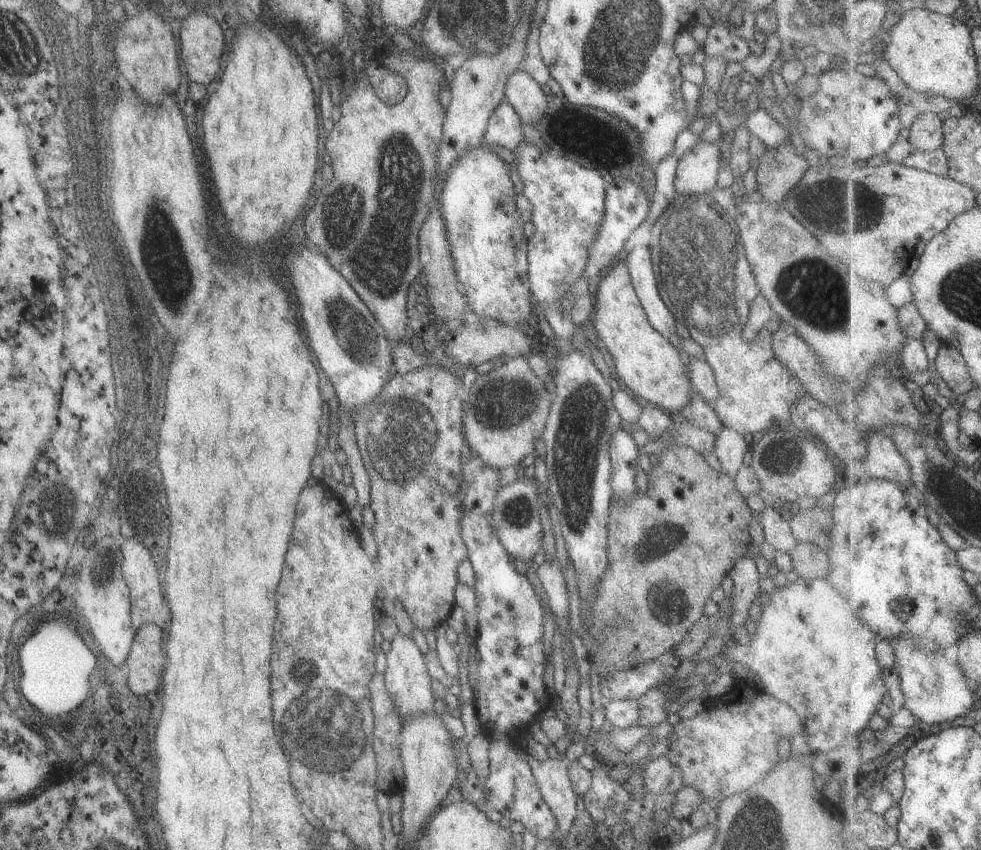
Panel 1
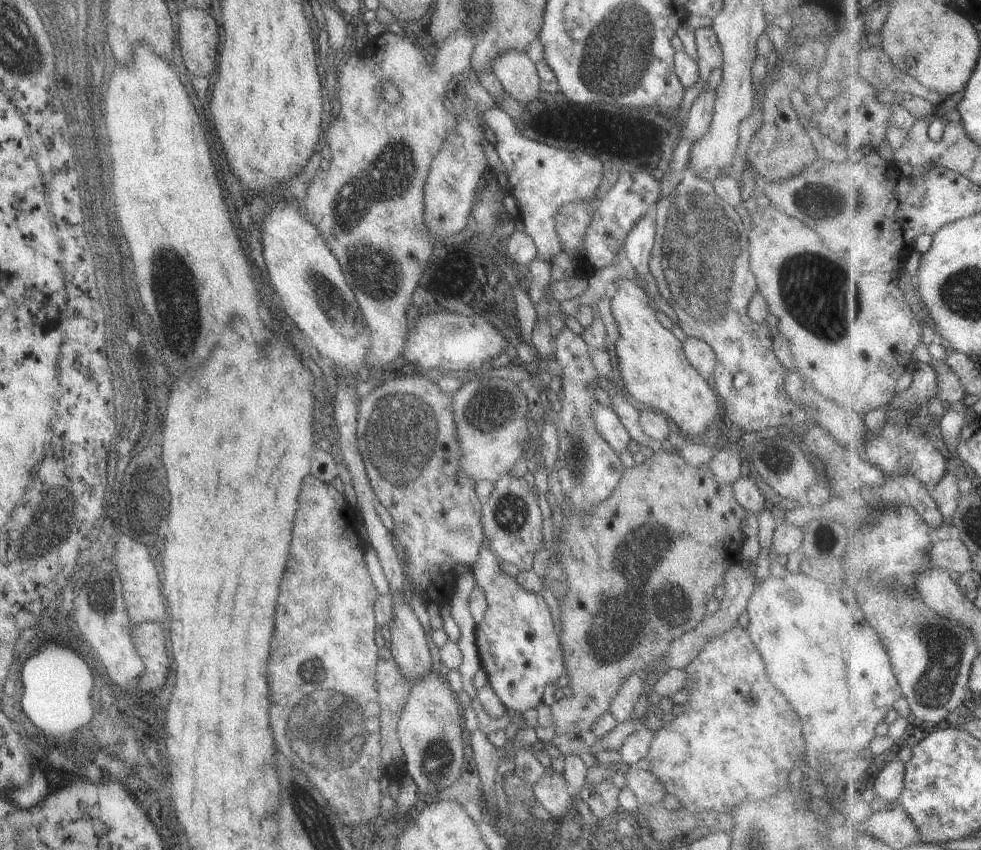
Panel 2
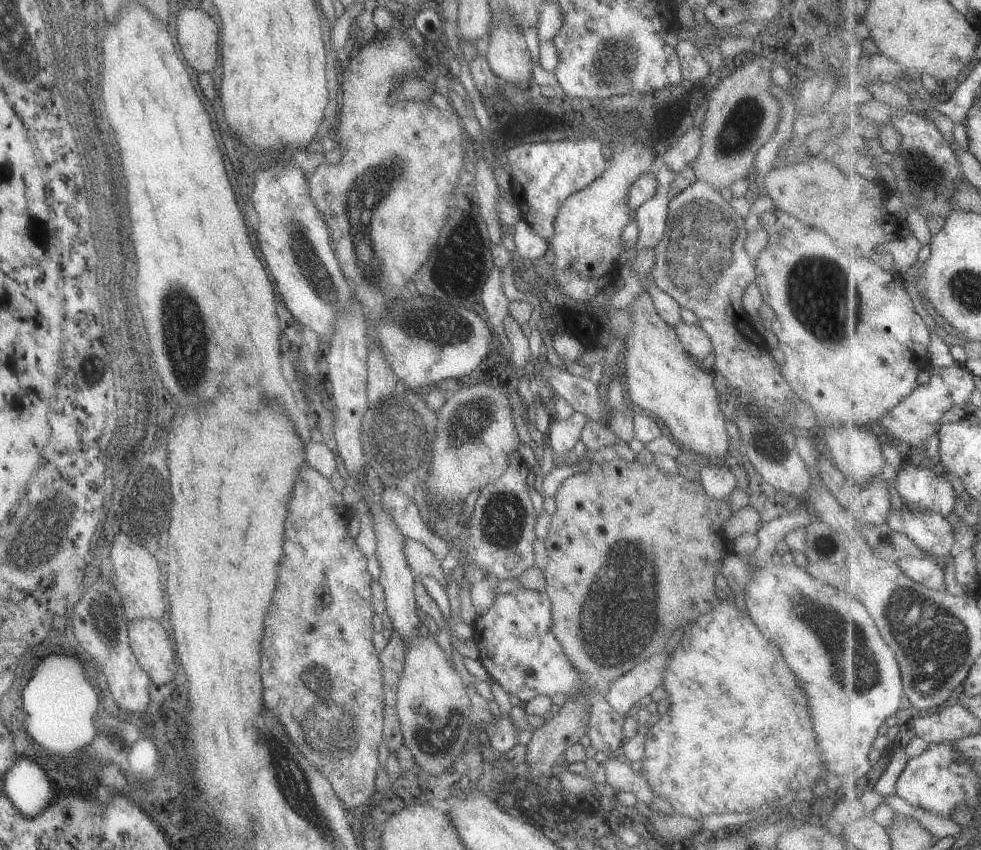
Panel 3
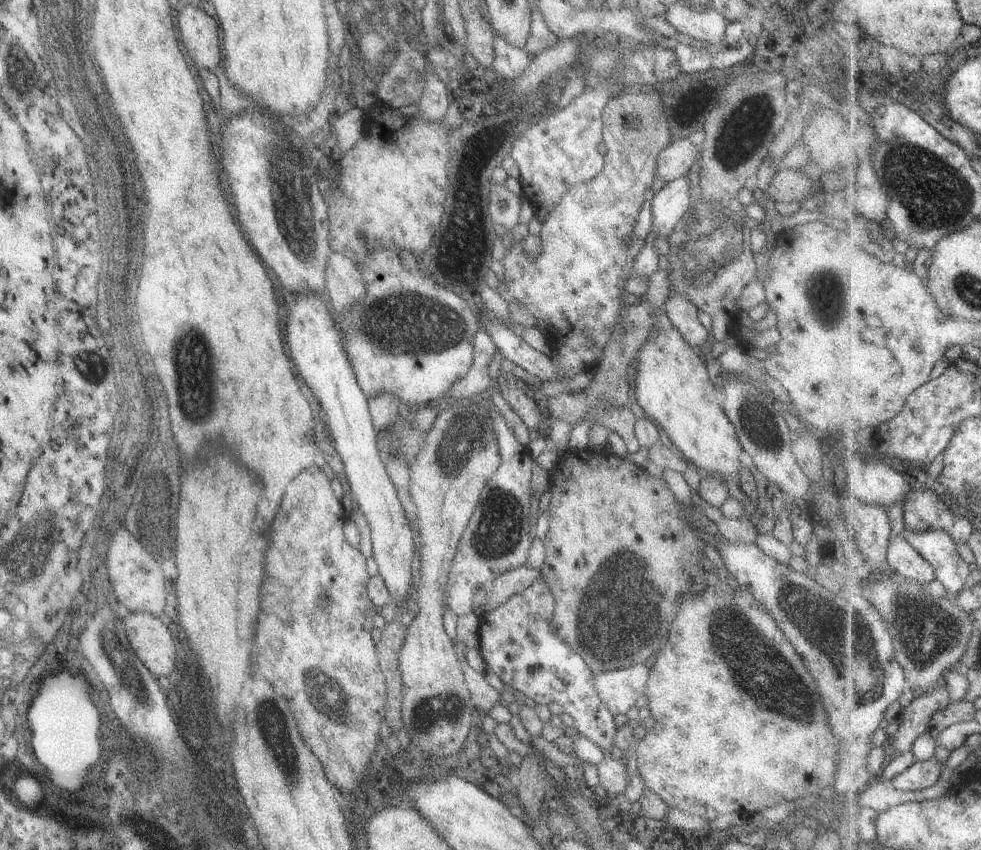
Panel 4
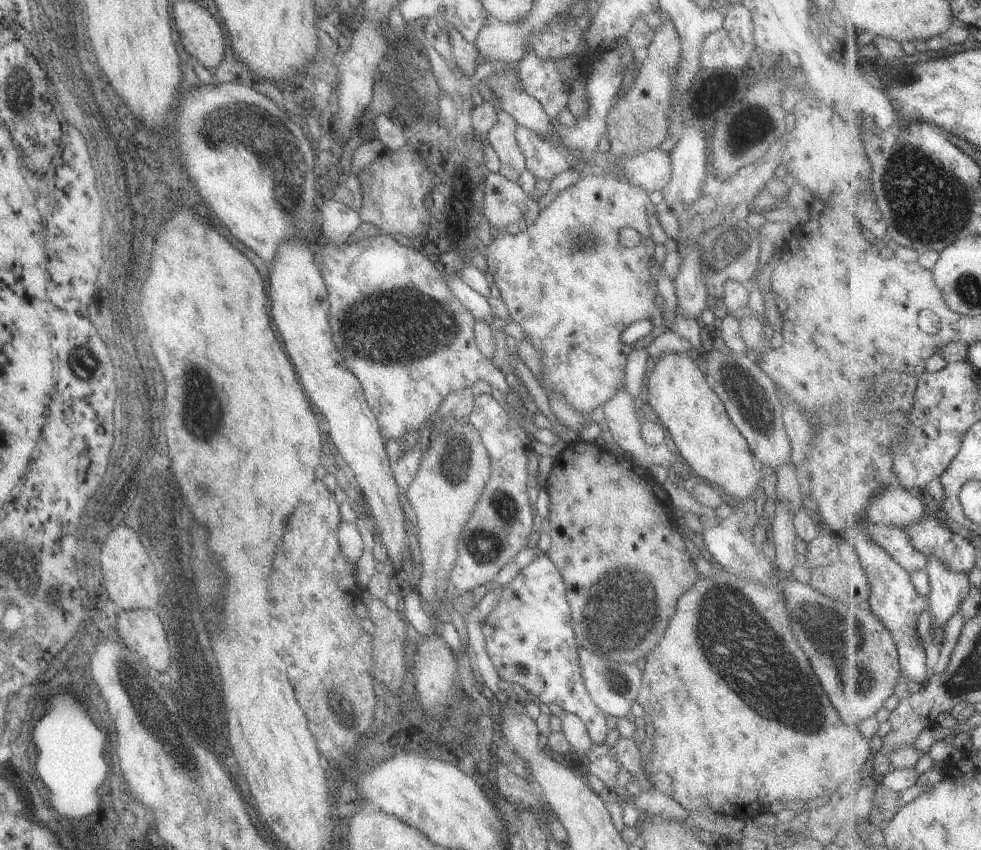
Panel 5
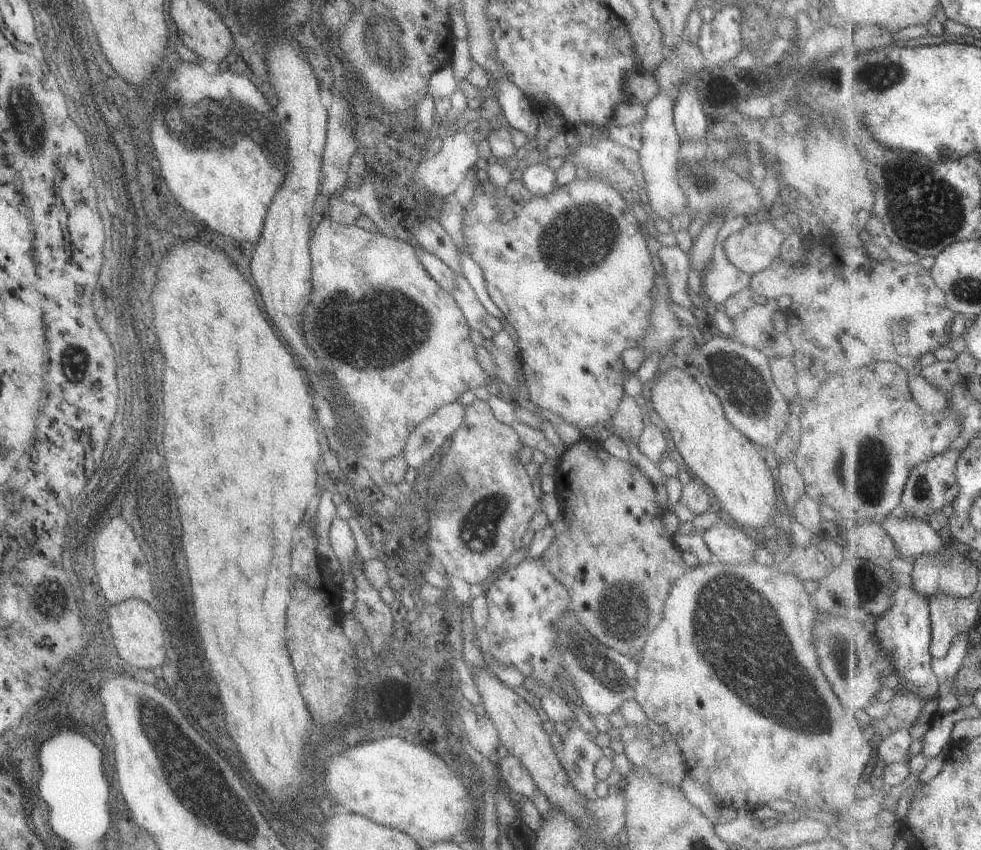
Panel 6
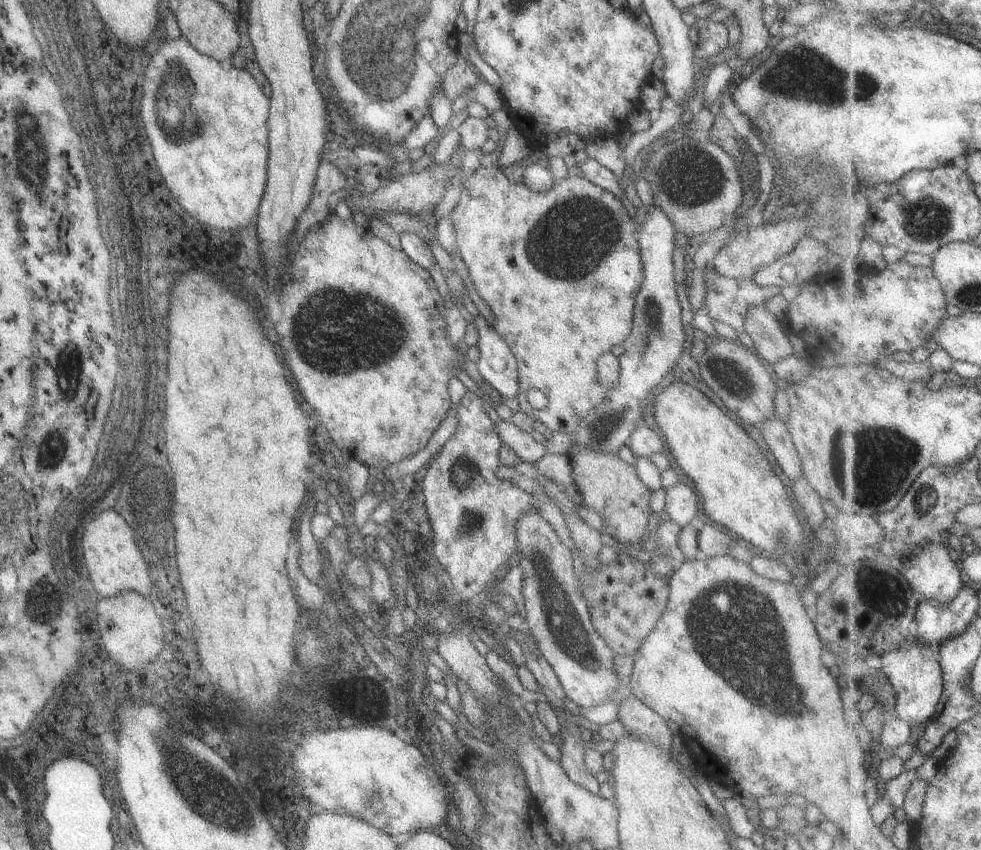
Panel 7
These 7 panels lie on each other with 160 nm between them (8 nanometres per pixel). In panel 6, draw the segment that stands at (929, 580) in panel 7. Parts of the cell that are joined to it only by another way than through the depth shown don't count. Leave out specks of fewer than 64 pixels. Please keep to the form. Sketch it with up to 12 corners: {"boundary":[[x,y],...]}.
{"boundary":[[889,515],[879,523],[900,558],[942,553],[948,542],[929,520]]}

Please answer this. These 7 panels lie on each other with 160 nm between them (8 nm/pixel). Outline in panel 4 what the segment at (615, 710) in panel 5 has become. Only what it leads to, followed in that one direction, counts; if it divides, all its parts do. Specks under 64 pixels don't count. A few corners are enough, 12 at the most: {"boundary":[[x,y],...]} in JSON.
{"boundary":[[644,663],[592,673],[613,715],[632,715],[647,677]]}

